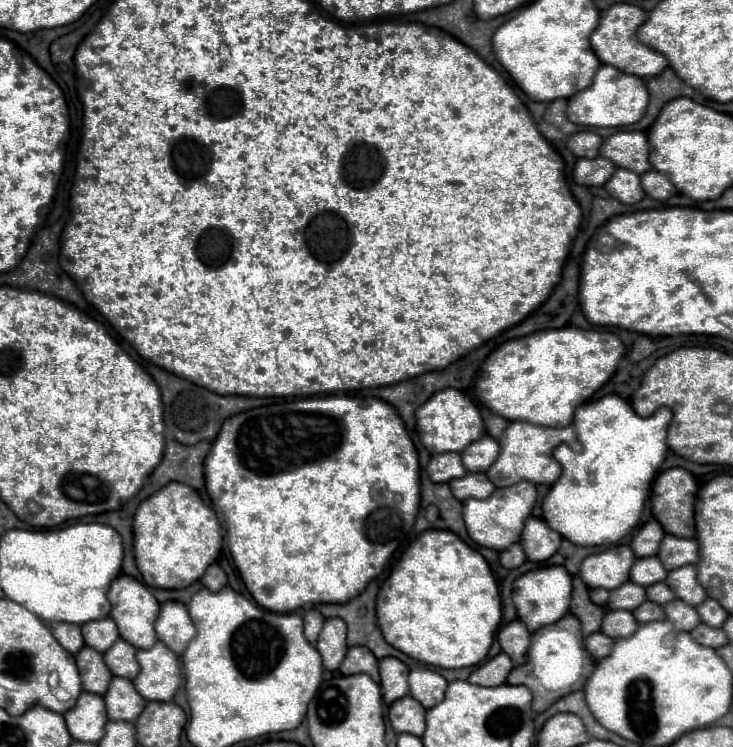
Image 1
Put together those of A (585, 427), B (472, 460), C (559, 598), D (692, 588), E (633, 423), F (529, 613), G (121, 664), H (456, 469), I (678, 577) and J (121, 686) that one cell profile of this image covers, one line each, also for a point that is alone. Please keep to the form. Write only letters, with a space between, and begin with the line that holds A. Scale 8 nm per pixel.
A E
B
C F
D I
G
H
J

